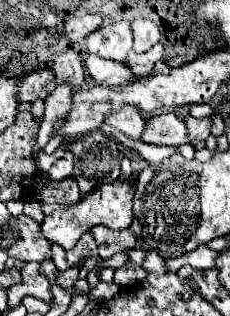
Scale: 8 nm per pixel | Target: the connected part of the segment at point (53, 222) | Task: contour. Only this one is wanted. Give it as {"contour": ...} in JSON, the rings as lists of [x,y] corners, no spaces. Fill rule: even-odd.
{"contour":[[[116,180],[112,184],[98,186],[98,190],[94,190],[94,194],[88,194],[78,204],[64,206],[64,208],[58,208],[52,214],[48,214],[40,226],[40,232],[50,242],[70,250],[76,246],[76,242],[80,240],[80,236],[84,232],[92,230],[98,224],[108,226],[108,228],[128,228],[132,222],[132,186],[134,184],[126,182],[126,180]]]}

